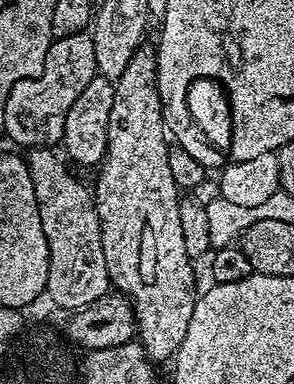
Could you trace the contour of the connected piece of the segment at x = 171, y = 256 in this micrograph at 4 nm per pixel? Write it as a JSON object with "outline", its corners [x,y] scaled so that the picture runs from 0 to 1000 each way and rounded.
{"outline":[[[507,115],[480,117],[459,135],[459,146],[446,146],[446,167],[432,167],[418,198],[395,206],[391,221],[398,229],[391,271],[378,271],[378,313],[364,323],[364,396],[357,398],[357,419],[337,435],[344,456],[330,464],[330,484],[323,482],[323,523],[330,529],[337,583],[344,586],[350,664],[364,688],[364,708],[371,711],[381,753],[422,766],[452,792],[452,815],[466,823],[466,870],[473,872],[480,904],[493,909],[493,924],[507,930],[510,943],[544,948],[558,932],[565,938],[585,935],[599,924],[609,896],[622,896],[622,875],[636,875],[636,844],[650,844],[650,813],[663,813],[677,753],[670,755],[670,724],[656,716],[663,682],[636,656],[636,635],[622,635],[622,594],[609,583],[609,542],[622,516],[602,492],[592,464],[582,458],[582,427],[575,424],[582,380],[578,372],[561,372],[568,331],[561,326],[561,305],[548,289],[548,253],[534,237],[531,128],[517,117],[507,120]]]}

